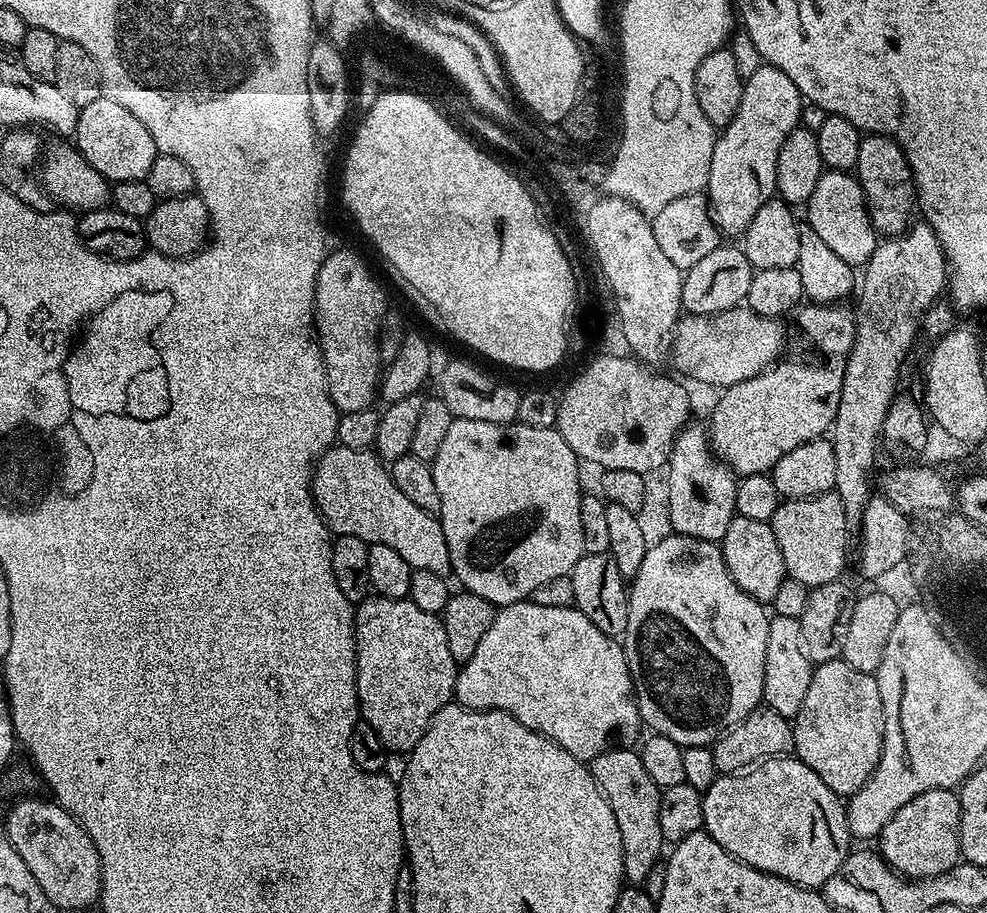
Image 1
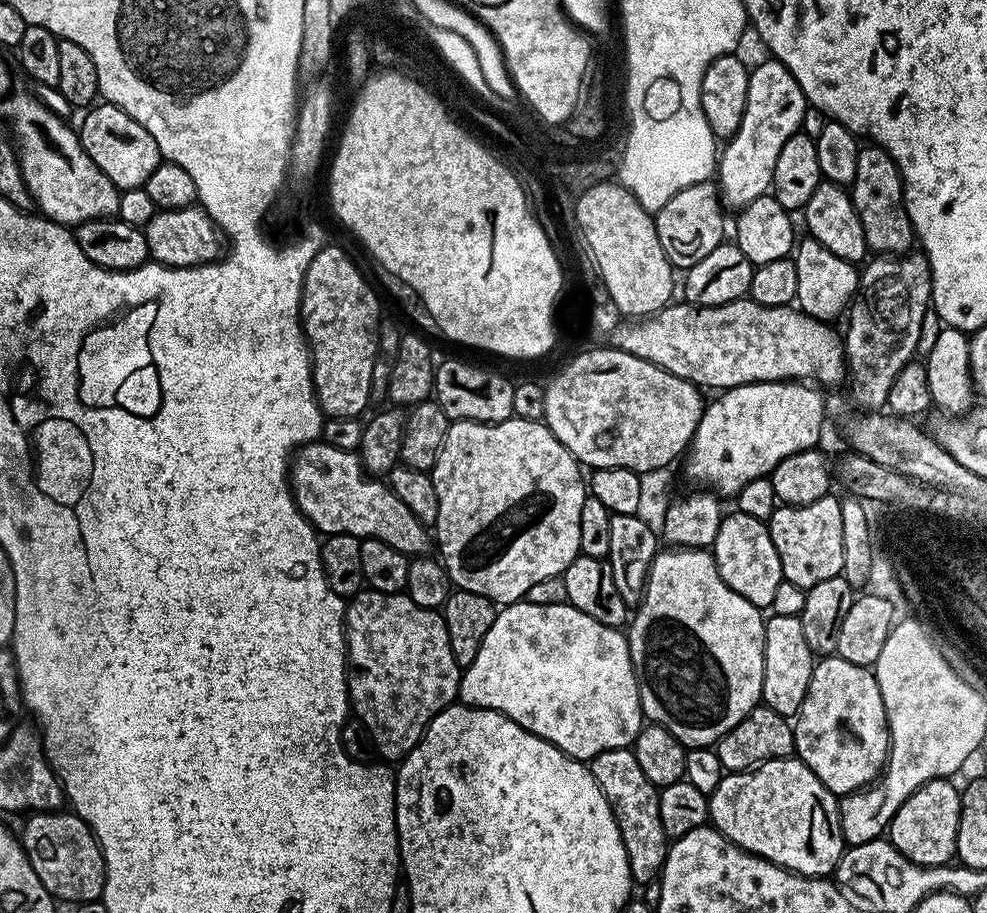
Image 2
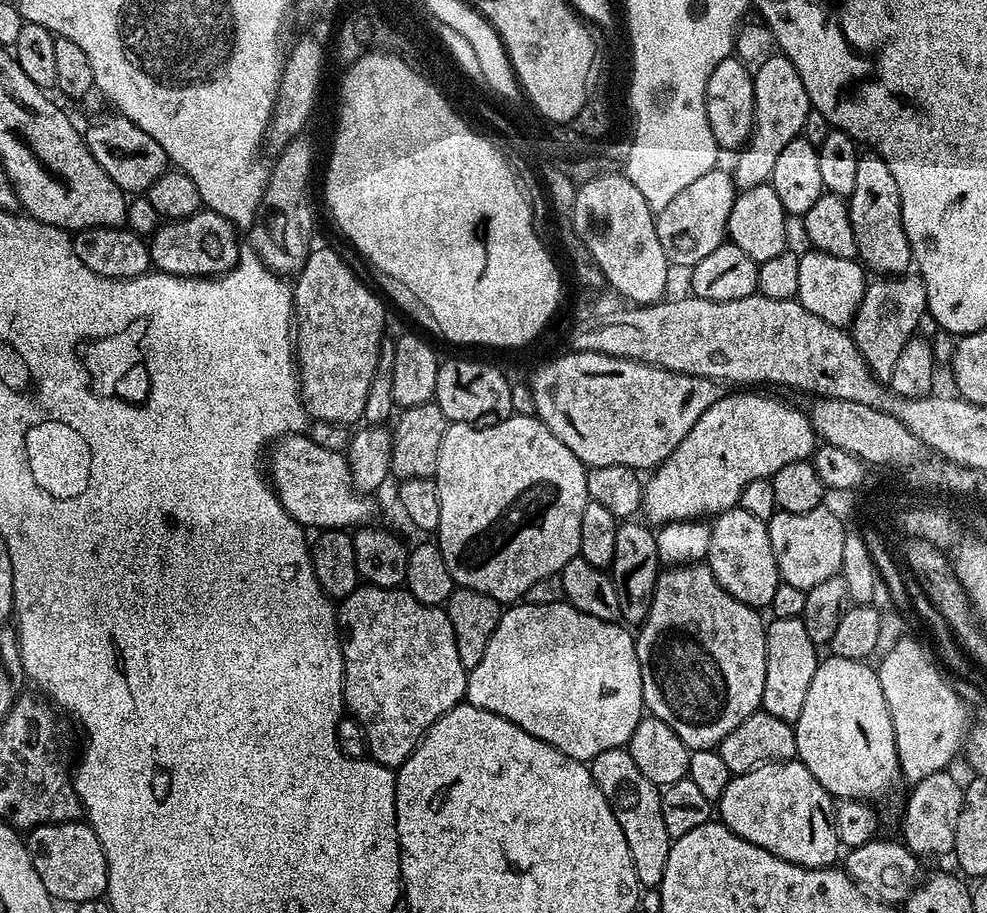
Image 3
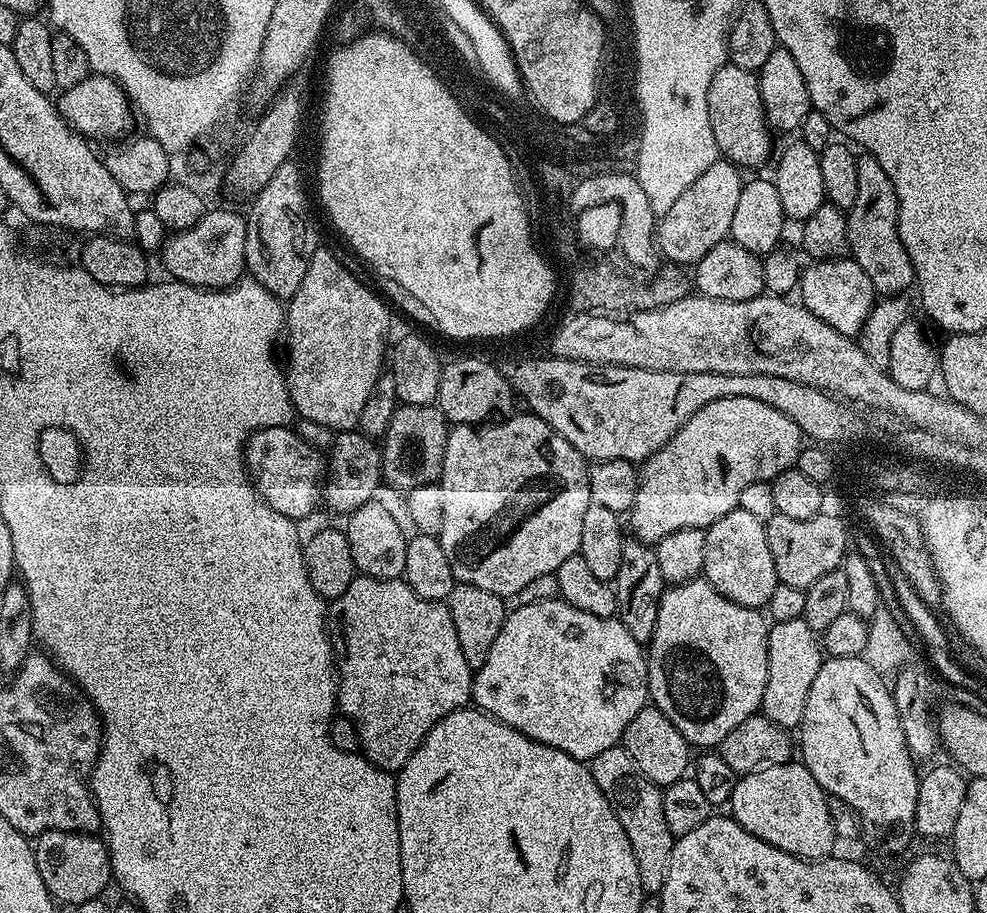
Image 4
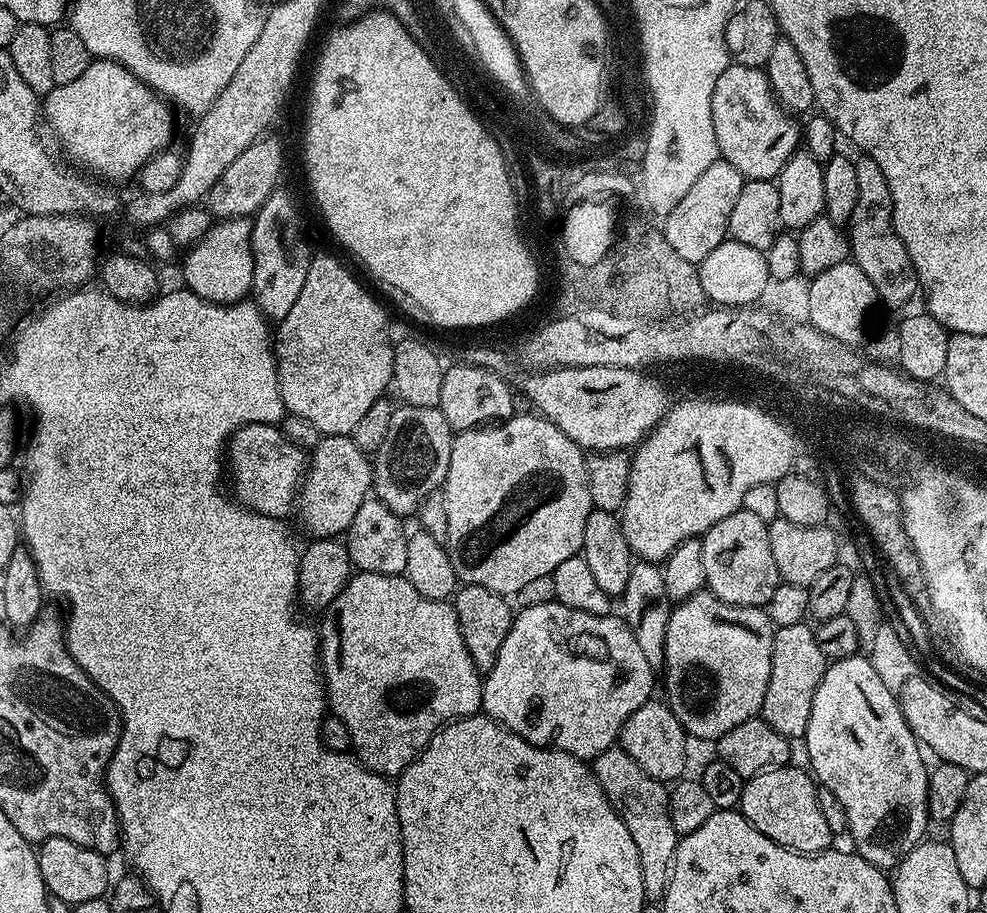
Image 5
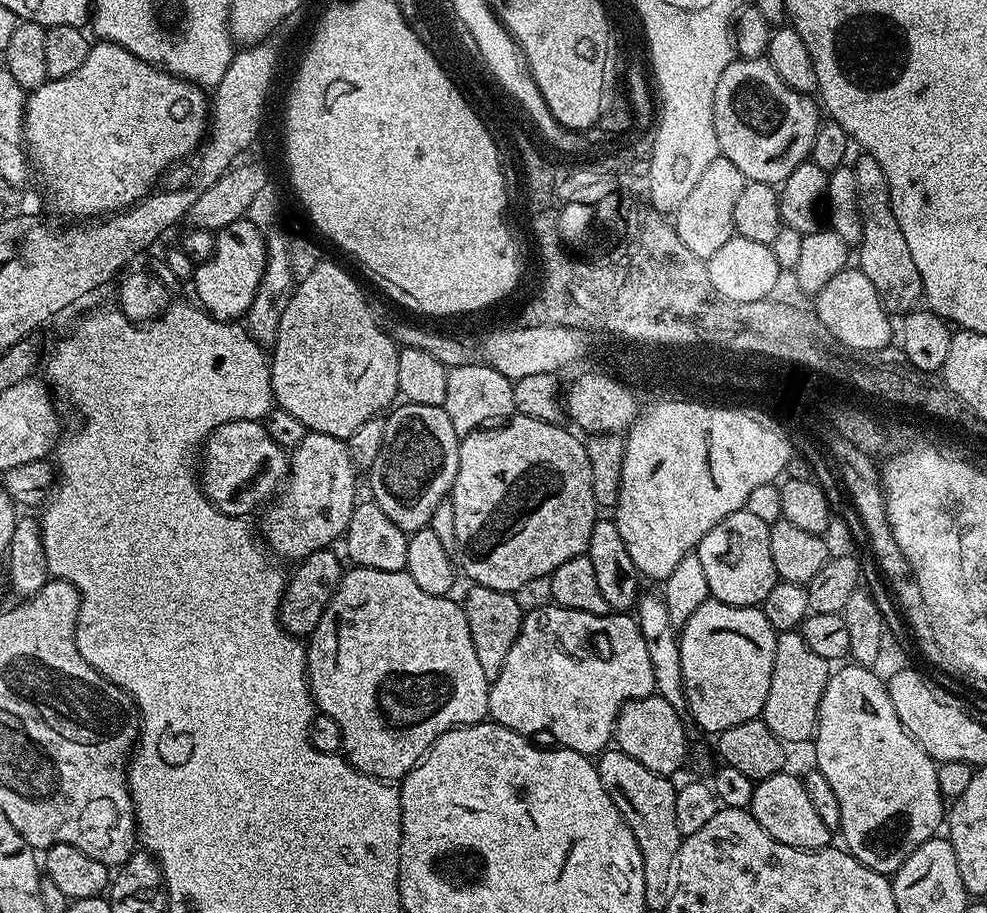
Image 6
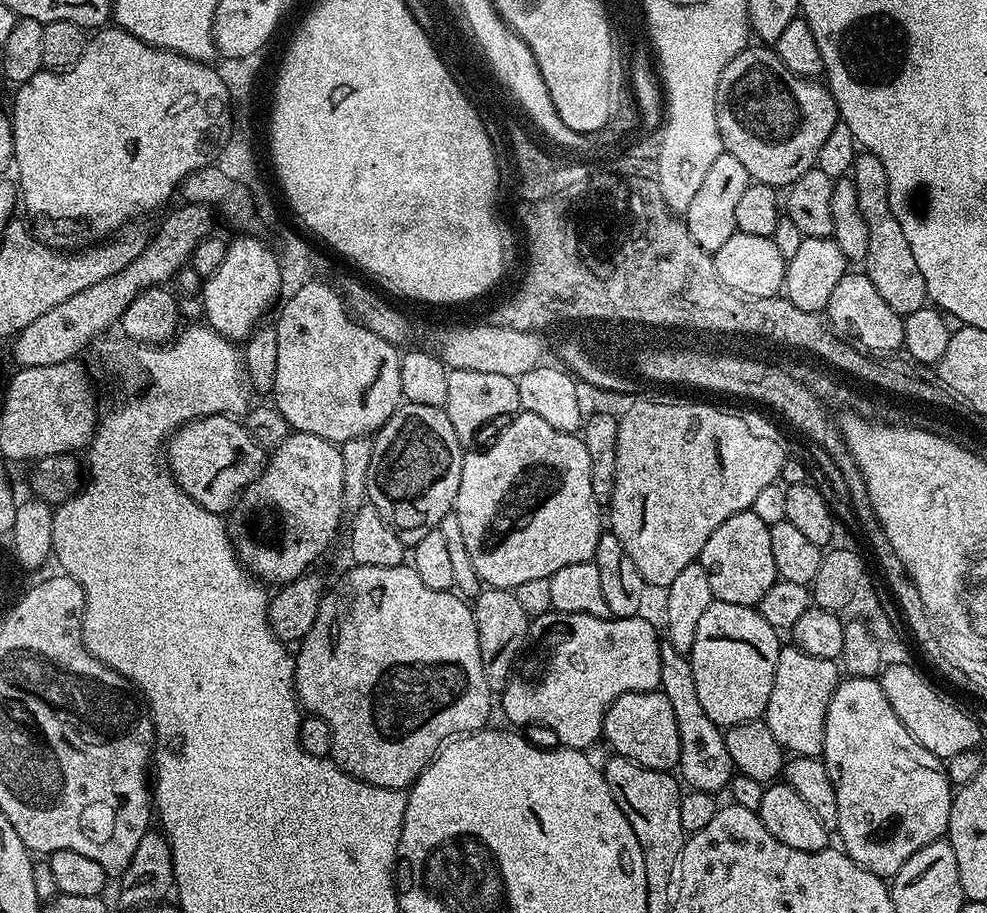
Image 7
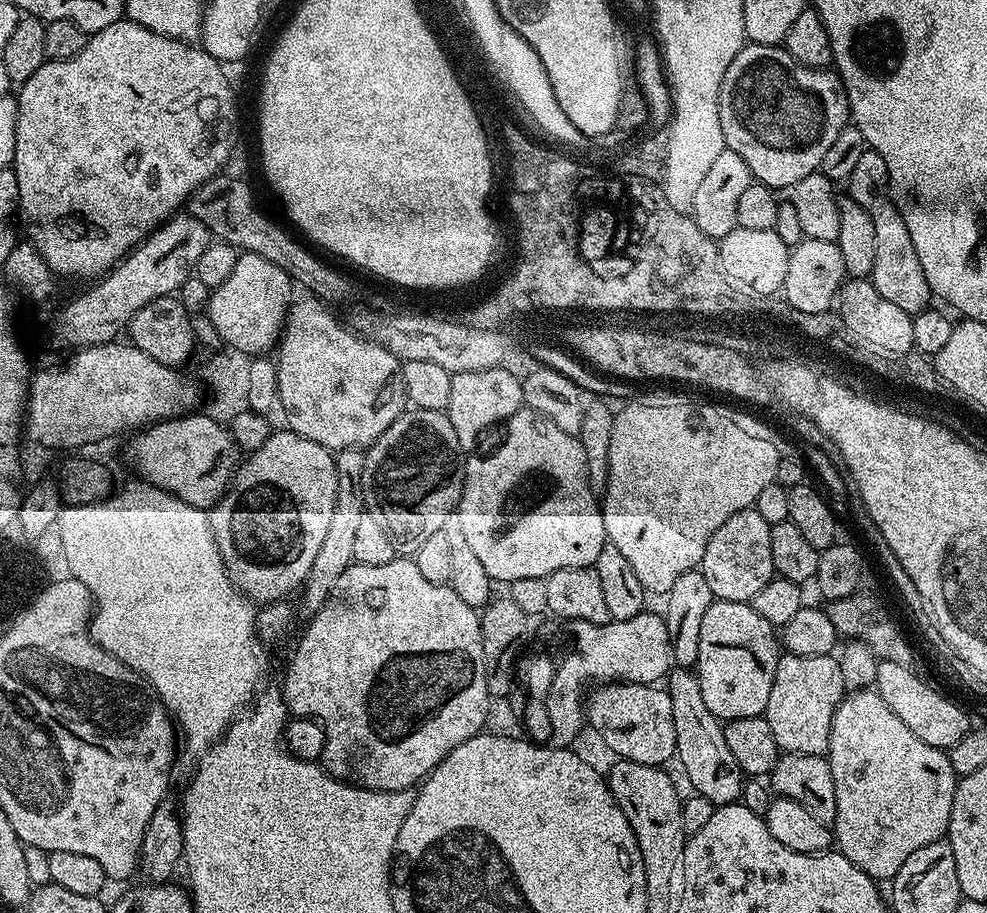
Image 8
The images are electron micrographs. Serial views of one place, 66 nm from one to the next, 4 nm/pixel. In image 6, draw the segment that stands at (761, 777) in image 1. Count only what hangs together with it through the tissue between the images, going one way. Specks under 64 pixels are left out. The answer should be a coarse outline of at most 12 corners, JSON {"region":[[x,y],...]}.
{"region":[[799,775],[755,781],[753,818],[778,842],[815,852],[830,830]]}

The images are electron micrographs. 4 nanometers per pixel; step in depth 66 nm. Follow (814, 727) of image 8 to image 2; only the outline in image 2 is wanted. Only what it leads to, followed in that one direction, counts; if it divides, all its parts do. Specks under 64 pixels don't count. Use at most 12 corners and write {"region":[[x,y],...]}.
{"region":[[799,616],[764,621],[762,704],[795,717],[814,654]]}

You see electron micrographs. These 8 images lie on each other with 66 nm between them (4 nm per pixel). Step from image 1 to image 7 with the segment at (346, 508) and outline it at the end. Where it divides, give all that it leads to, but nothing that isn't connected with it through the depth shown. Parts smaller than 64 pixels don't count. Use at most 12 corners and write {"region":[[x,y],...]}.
{"region":[[231,415],[203,416],[166,441],[175,487],[231,513],[265,449]]}

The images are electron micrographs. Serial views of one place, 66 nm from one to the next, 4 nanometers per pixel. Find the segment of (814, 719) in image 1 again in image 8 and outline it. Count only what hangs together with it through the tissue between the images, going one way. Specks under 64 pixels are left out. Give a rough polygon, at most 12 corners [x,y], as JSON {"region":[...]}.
{"region":[[875,690],[840,701],[835,847],[891,881],[958,783]]}

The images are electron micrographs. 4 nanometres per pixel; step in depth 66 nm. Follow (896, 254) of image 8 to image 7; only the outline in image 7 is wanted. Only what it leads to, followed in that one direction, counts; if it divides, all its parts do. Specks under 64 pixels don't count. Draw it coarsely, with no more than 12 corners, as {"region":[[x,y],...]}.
{"region":[[861,151],[850,179],[870,230],[863,271],[890,310],[925,307],[928,291],[892,219],[886,166]]}

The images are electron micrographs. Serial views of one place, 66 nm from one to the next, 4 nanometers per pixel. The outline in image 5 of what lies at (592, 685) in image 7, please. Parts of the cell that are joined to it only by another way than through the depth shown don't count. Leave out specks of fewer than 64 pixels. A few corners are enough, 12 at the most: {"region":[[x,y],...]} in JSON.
{"region":[[520,608],[490,719],[591,762],[653,699],[619,615]]}

